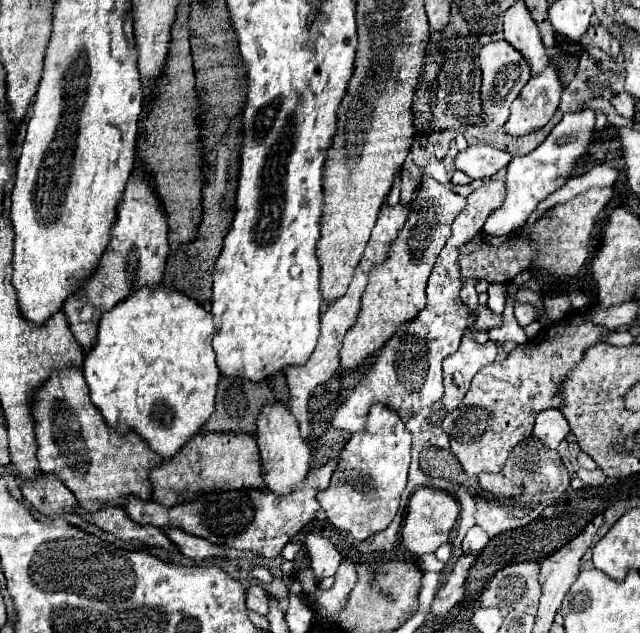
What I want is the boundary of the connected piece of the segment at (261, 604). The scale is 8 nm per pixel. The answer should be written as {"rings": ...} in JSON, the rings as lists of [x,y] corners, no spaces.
{"rings":[[[251,585],[247,589],[247,607],[255,613],[263,613],[265,617],[269,615],[269,597],[261,585]]]}

